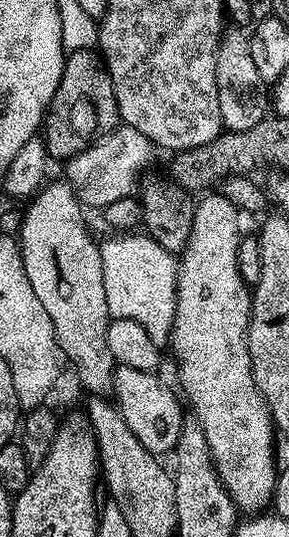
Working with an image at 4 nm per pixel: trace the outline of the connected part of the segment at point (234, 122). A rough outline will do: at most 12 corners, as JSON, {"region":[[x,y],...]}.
{"region":[[242,28],[217,51],[223,129],[244,133],[269,115],[269,85]]}

